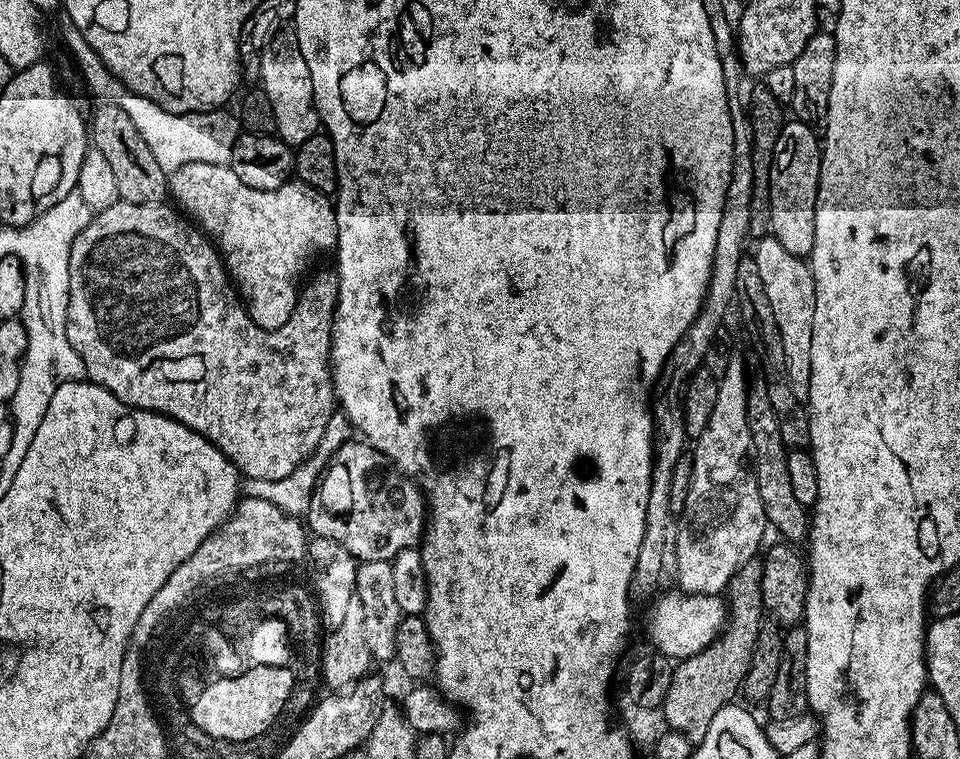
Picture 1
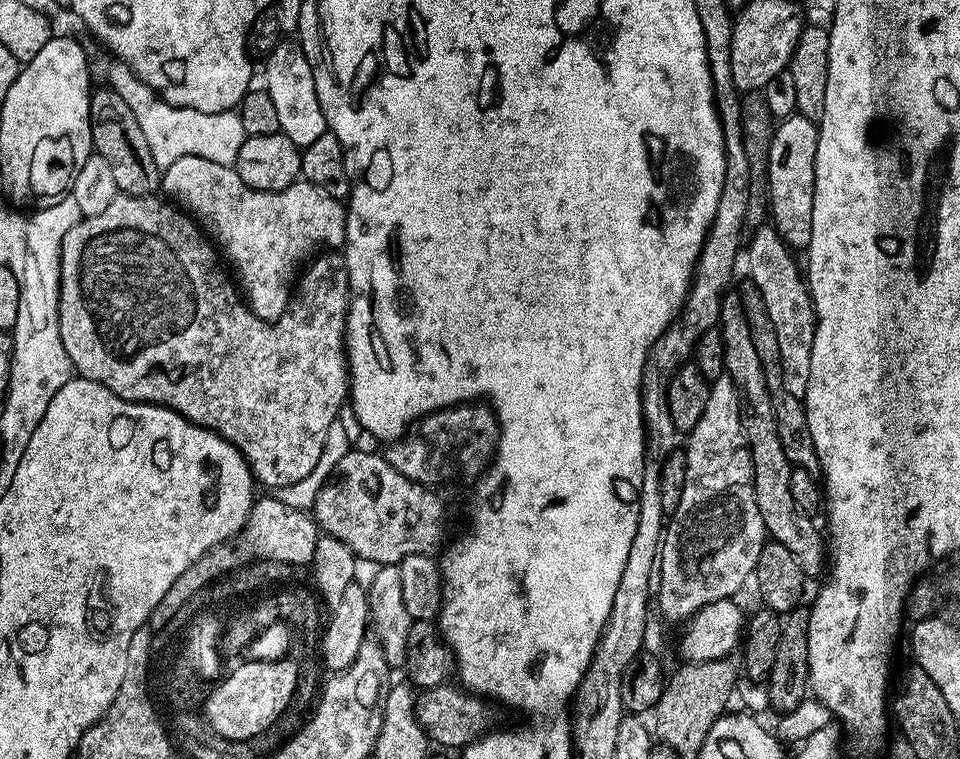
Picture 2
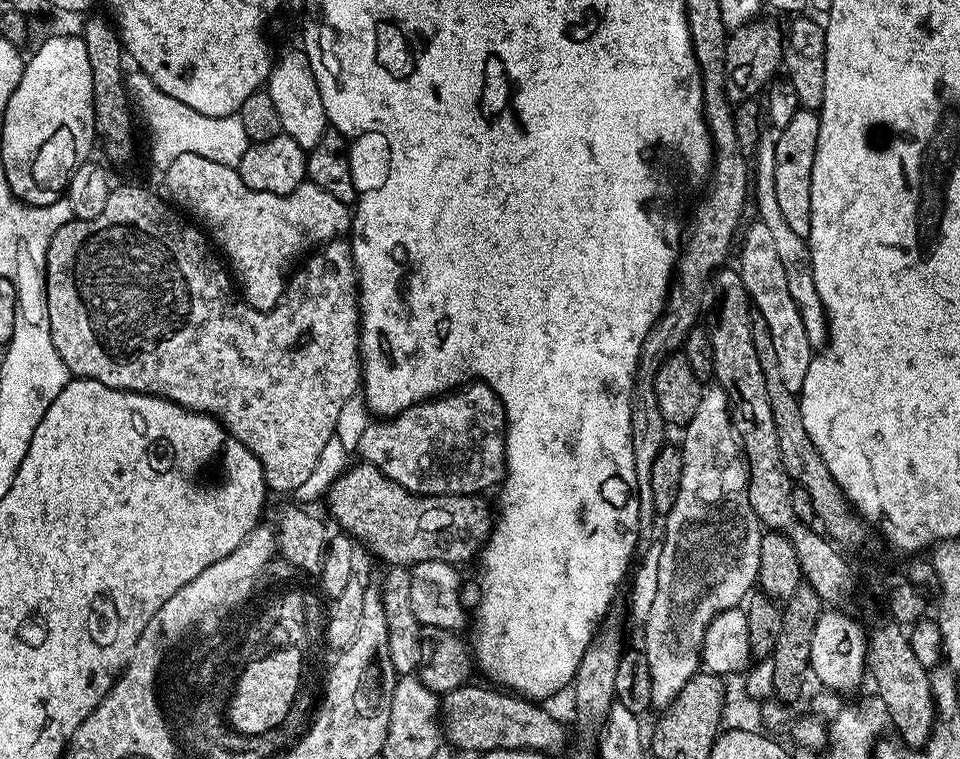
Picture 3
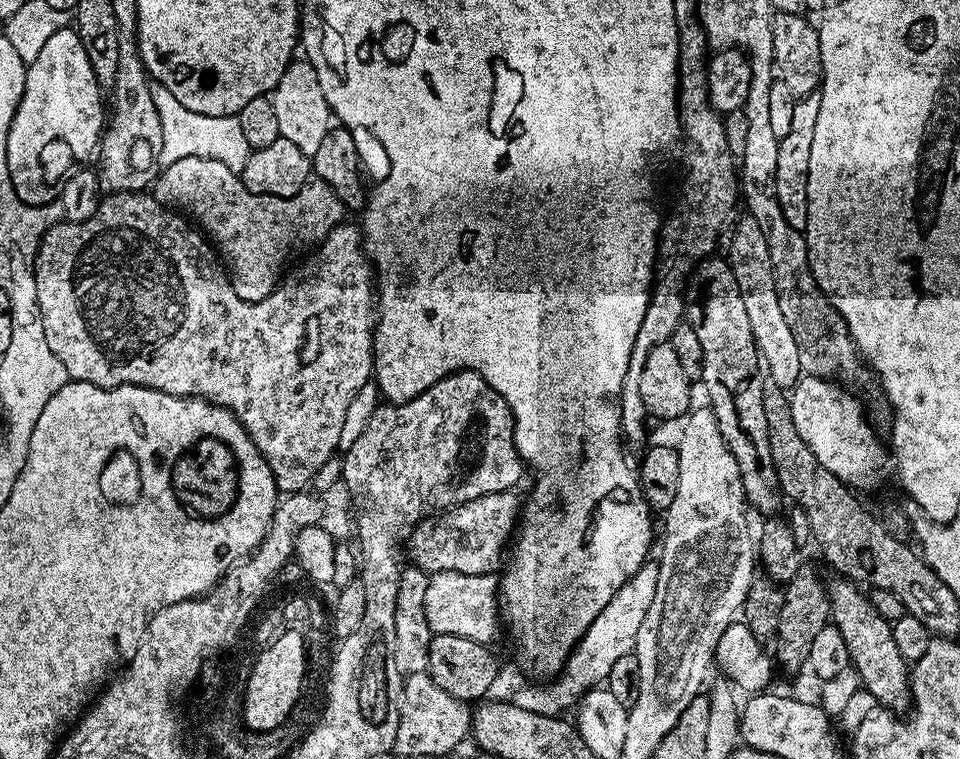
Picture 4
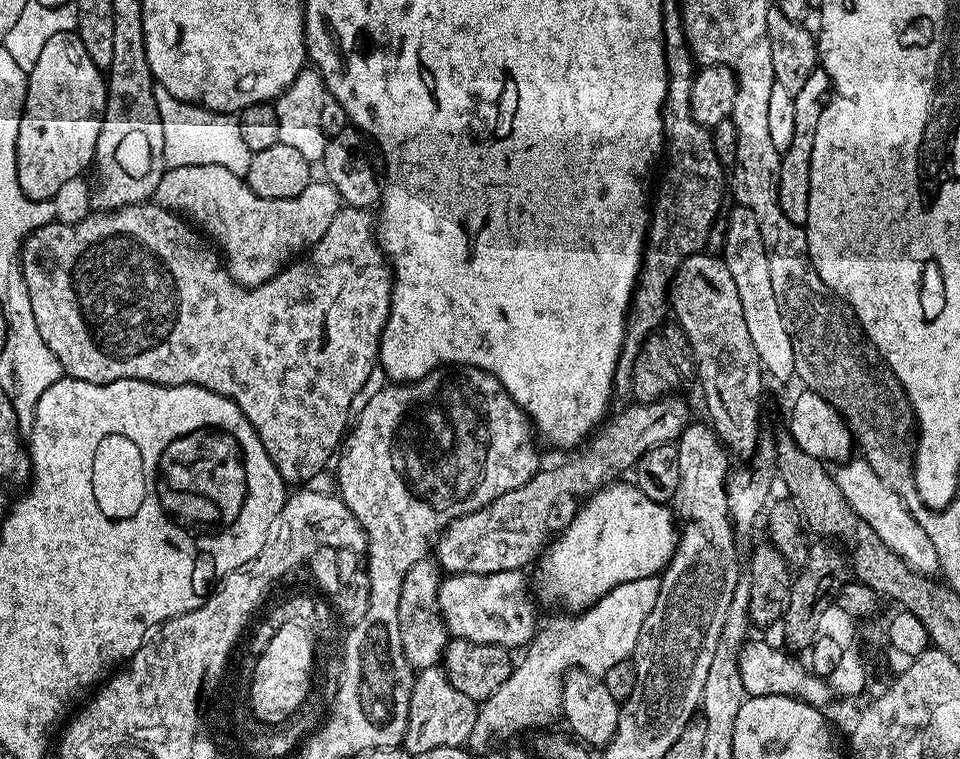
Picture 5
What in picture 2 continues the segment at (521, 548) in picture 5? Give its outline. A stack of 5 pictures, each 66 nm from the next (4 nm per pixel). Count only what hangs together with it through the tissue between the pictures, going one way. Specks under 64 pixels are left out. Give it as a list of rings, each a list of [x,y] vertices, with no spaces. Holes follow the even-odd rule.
[[[350,450],[337,466],[334,479],[325,484],[318,494],[314,519],[321,533],[340,539],[361,561],[373,560],[376,564],[396,566],[410,554],[432,554],[436,547],[439,549],[445,543],[444,519],[448,512],[444,509],[443,498],[436,492],[439,491],[429,485],[406,478],[397,468],[390,466],[390,462],[379,451]]]

